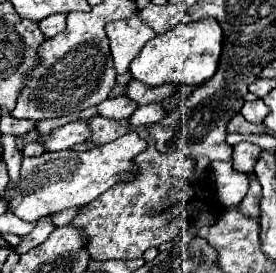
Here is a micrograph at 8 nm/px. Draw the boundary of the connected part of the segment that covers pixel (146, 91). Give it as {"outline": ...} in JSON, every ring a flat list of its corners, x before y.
{"outline":[[132,78,132,80,128,82,128,86,126,86,124,96,130,98,132,102,136,102,138,106,144,106,144,104,152,104,152,102,162,102,162,100,168,98,172,92,174,92,174,86,150,88,150,86,144,86,142,82,138,82,138,80]]}

